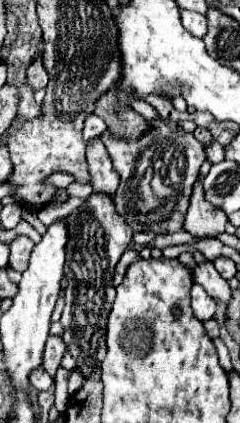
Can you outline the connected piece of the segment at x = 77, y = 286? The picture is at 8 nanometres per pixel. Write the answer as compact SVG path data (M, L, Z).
M90 194L90 198L70 214L68 232L70 232L70 236L68 236L68 244L66 244L66 266L64 266L68 286L64 290L66 306L64 306L64 312L60 318L60 324L64 328L62 340L68 346L68 352L72 356L76 356L76 364L78 364L82 376L90 378L90 374L94 370L100 372L102 360L106 358L106 318L112 310L114 296L116 296L116 288L112 284L114 266L120 260L120 256L126 252L126 248L130 246L132 230L126 226L124 218L114 210L114 202L108 196Z

